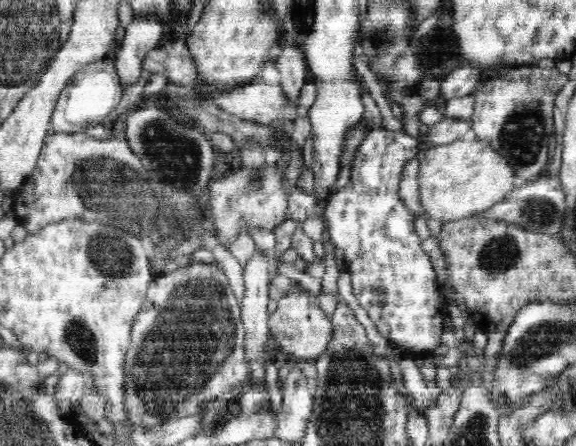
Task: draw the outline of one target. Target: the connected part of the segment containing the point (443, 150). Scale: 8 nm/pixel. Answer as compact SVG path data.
M479 139L430 146L420 162L421 204L427 212L425 216L433 216L433 221L437 222L462 220L488 210L519 183L508 161Z

